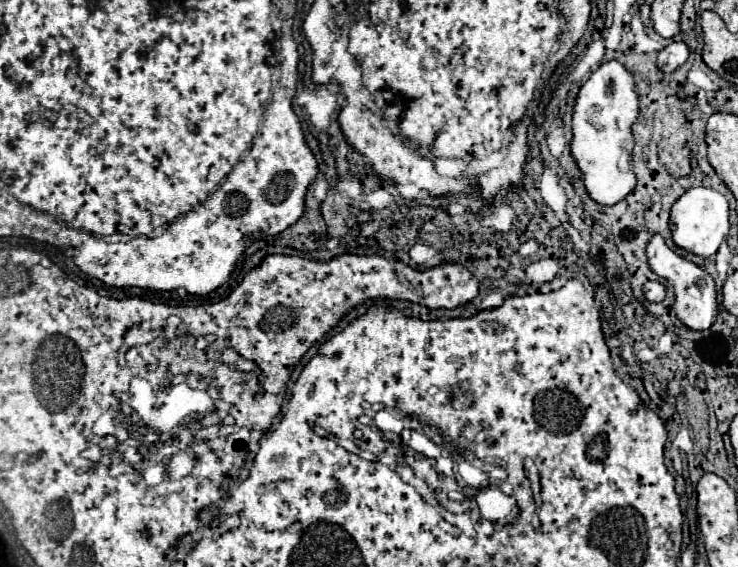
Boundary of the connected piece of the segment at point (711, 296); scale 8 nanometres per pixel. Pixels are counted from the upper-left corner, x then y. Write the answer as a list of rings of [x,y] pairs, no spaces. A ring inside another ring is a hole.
[[[655,235],[647,245],[647,257],[649,257],[649,267],[659,277],[673,283],[673,289],[675,289],[673,309],[675,309],[675,315],[681,319],[681,323],[693,331],[707,331],[717,321],[717,287],[713,277],[703,267],[687,261],[685,257],[669,249],[661,235]]]

